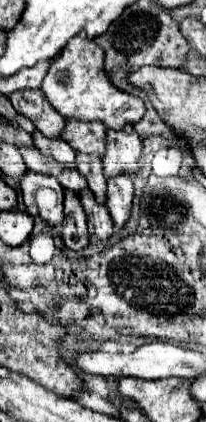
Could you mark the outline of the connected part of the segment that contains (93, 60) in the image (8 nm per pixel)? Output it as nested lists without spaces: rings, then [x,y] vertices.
[[[79,32],[79,36],[73,36],[57,56],[57,60],[51,64],[47,76],[43,78],[41,90],[45,92],[51,106],[65,118],[75,116],[85,122],[101,120],[105,128],[113,130],[123,128],[123,124],[127,122],[137,124],[145,114],[145,104],[139,96],[121,92],[113,86],[111,78],[103,70],[103,56],[103,48],[95,44],[95,40],[87,38],[85,32]]]

